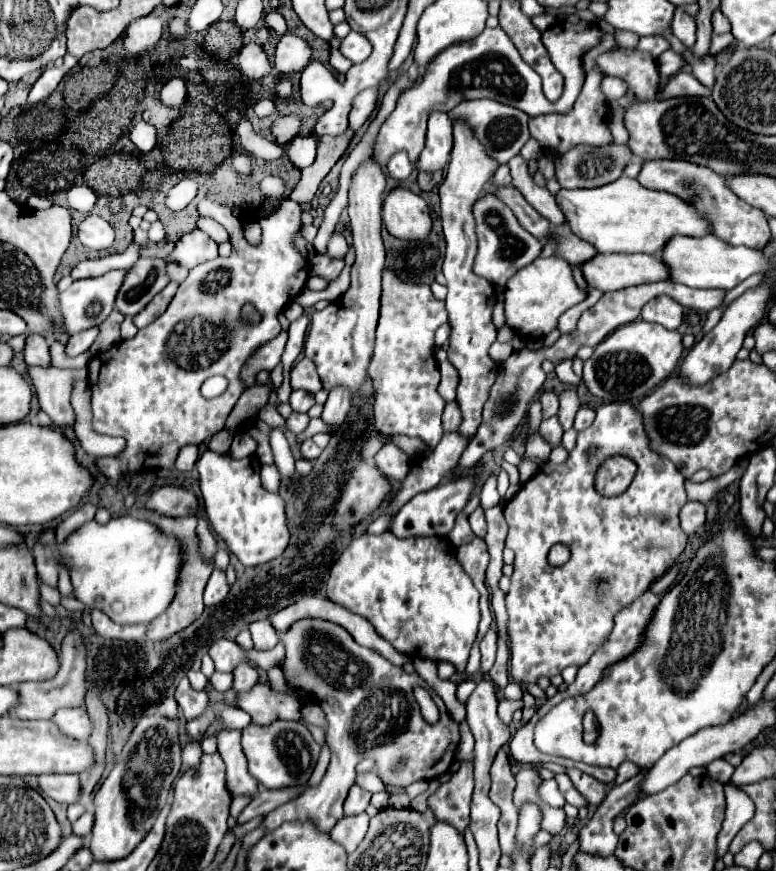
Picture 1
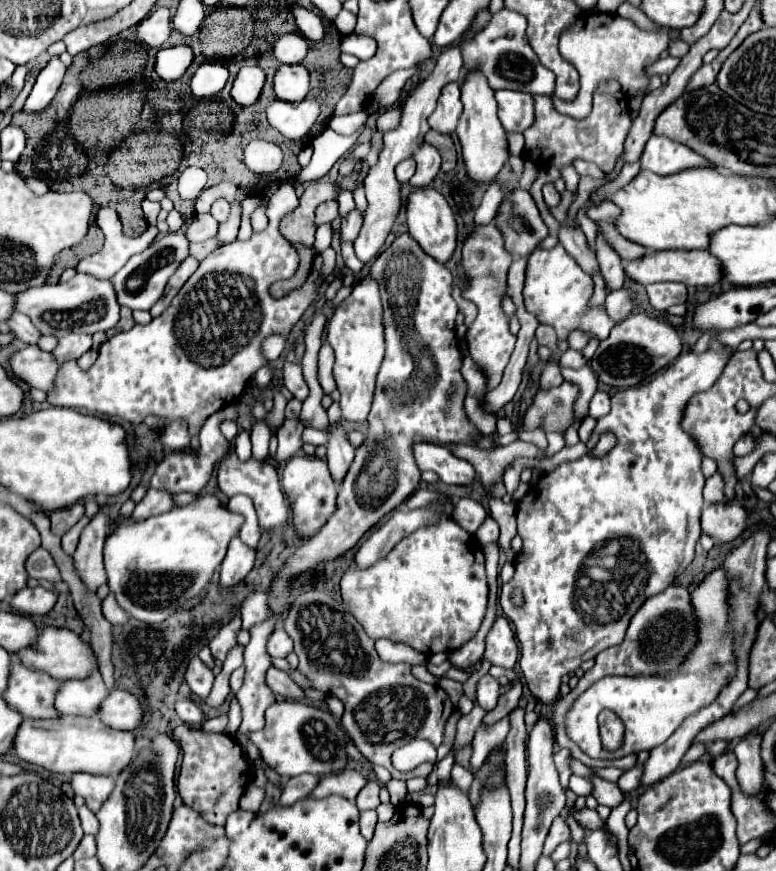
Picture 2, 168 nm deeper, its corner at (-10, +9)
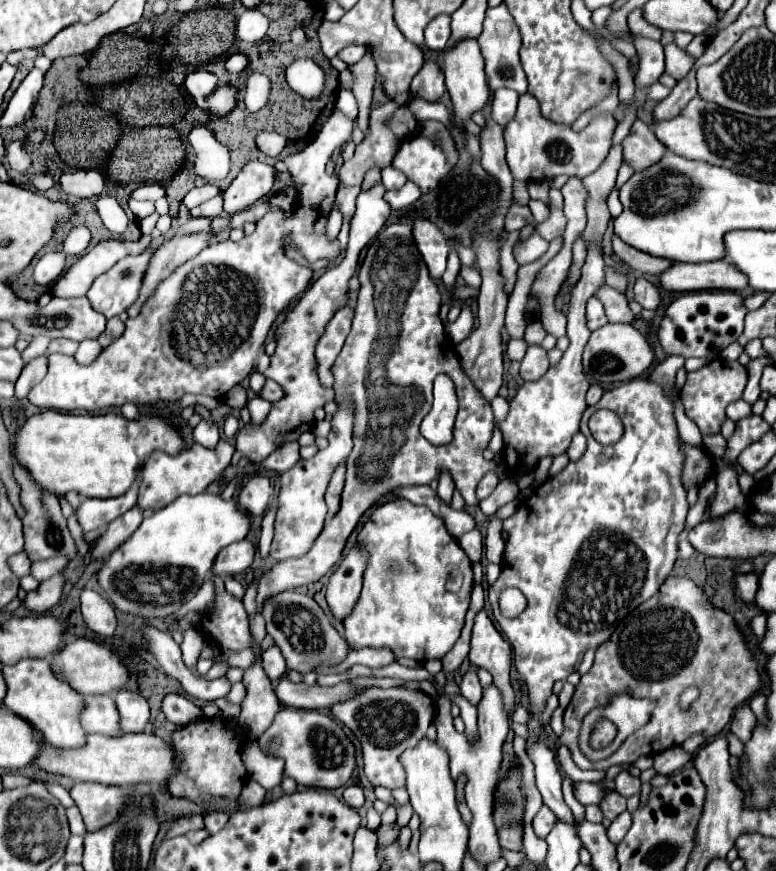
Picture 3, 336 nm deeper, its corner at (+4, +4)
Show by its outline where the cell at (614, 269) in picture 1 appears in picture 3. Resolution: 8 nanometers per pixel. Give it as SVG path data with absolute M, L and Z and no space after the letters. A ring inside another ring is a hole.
M726 261L710 263L674 263L660 275L660 283L668 291L704 291L730 289L742 291L748 287L742 271L734 271Z

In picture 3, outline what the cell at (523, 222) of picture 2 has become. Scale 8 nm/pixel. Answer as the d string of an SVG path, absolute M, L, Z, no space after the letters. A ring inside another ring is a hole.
M512 205L510 209L508 209L508 215L506 215L506 219L504 219L504 229L506 231L520 231L524 225L528 225L528 223L532 223L534 219L532 219L532 213L530 213L530 209L528 209L528 205Z

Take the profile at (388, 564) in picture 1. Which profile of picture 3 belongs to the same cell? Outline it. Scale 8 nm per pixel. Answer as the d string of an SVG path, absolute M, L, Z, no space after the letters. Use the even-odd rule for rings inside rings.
M394 497L370 513L358 533L358 545L368 551L368 567L364 571L364 587L358 605L344 621L346 641L352 649L386 647L396 659L410 657L418 663L442 659L460 637L472 591L472 563L458 541L446 531L444 521L428 507Z

